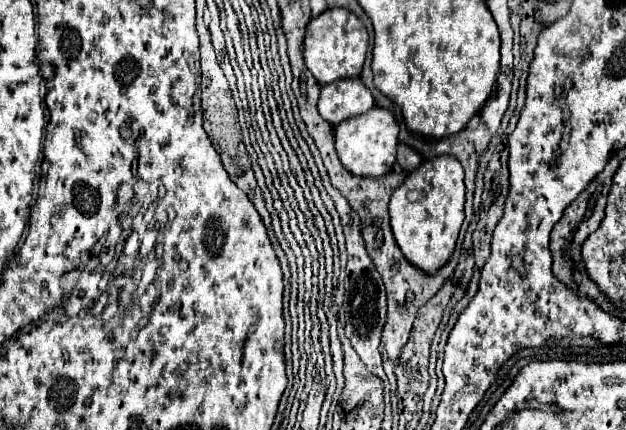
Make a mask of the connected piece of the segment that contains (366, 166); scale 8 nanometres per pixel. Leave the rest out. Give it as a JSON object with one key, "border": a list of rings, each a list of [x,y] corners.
{"border":[[[373,106],[369,112],[343,120],[335,126],[335,150],[339,154],[341,164],[355,176],[369,176],[379,178],[387,172],[391,172],[395,162],[395,150],[397,150],[397,136],[399,126],[393,118],[393,114],[385,108]]]}

